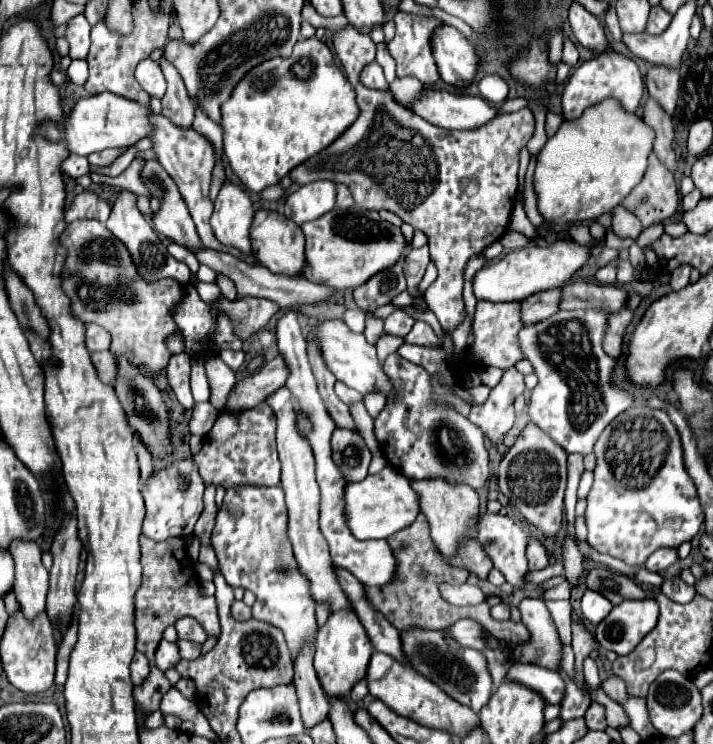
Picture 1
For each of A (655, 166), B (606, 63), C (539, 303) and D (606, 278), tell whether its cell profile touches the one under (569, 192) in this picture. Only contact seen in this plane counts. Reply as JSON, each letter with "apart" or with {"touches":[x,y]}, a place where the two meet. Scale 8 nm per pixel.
{"A":{"touches":[641,178]},"B":{"touches":[600,102]},"C":"apart","D":"apart"}

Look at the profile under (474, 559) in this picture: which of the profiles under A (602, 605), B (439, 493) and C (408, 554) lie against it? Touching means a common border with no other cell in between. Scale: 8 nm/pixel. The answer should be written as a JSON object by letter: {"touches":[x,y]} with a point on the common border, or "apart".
{"A":"apart","B":{"touches":[459,547]},"C":{"touches":[460,567]}}

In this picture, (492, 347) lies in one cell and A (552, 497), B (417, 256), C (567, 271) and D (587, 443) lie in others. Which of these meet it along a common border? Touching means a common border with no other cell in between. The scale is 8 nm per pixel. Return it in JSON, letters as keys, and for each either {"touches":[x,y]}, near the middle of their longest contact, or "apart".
{"A":"apart","B":"apart","C":{"touches":[499,301]},"D":{"touches":[519,343]}}

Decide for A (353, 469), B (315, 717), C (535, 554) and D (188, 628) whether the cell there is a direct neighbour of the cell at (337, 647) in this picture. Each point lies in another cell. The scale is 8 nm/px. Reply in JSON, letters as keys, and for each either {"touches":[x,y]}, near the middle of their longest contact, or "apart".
{"A":"apart","B":{"touches":[316,672]},"C":"apart","D":"apart"}

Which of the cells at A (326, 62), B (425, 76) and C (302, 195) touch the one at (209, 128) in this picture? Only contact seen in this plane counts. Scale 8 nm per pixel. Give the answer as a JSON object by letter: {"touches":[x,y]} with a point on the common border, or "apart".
{"A":{"touches":[222,141]},"B":"apart","C":"apart"}

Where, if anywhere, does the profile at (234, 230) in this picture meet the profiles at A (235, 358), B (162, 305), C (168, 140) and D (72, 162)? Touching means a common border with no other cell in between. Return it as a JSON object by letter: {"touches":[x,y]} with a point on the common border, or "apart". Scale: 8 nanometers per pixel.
{"A":"apart","B":"apart","C":{"touches":[216,236]},"D":"apart"}

